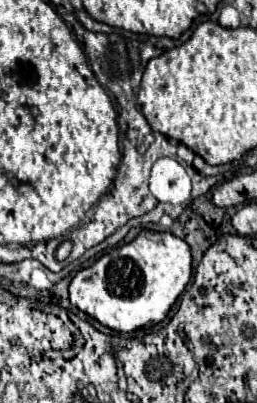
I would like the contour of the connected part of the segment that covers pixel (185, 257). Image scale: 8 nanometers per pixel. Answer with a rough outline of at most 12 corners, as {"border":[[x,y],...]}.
{"border":[[142,230],[70,282],[70,304],[116,332],[162,322],[190,246]]}

